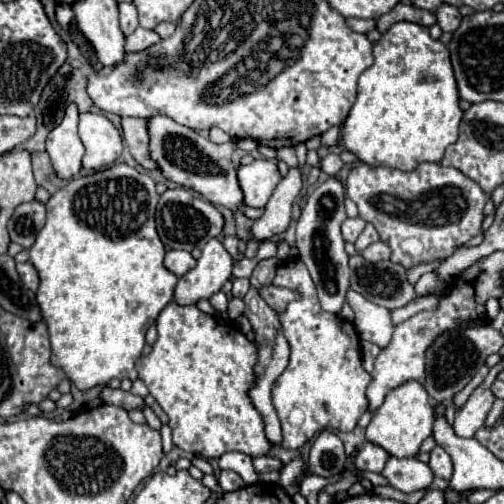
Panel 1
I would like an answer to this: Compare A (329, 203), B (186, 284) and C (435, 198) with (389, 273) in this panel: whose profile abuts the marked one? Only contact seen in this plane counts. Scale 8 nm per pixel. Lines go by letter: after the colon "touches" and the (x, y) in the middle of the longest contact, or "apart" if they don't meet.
A: touches (349, 272)
B: apart
C: touches (398, 264)

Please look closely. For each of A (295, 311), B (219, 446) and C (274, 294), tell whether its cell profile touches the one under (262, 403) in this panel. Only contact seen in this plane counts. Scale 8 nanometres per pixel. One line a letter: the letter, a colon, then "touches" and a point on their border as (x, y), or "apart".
A: touches (278, 377)
B: touches (250, 397)
C: touches (264, 299)

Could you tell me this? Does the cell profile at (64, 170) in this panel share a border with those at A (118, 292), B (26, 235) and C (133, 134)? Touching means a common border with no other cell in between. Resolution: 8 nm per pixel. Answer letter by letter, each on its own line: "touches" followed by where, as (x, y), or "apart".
A: touches (74, 177)
B: apart
C: apart

